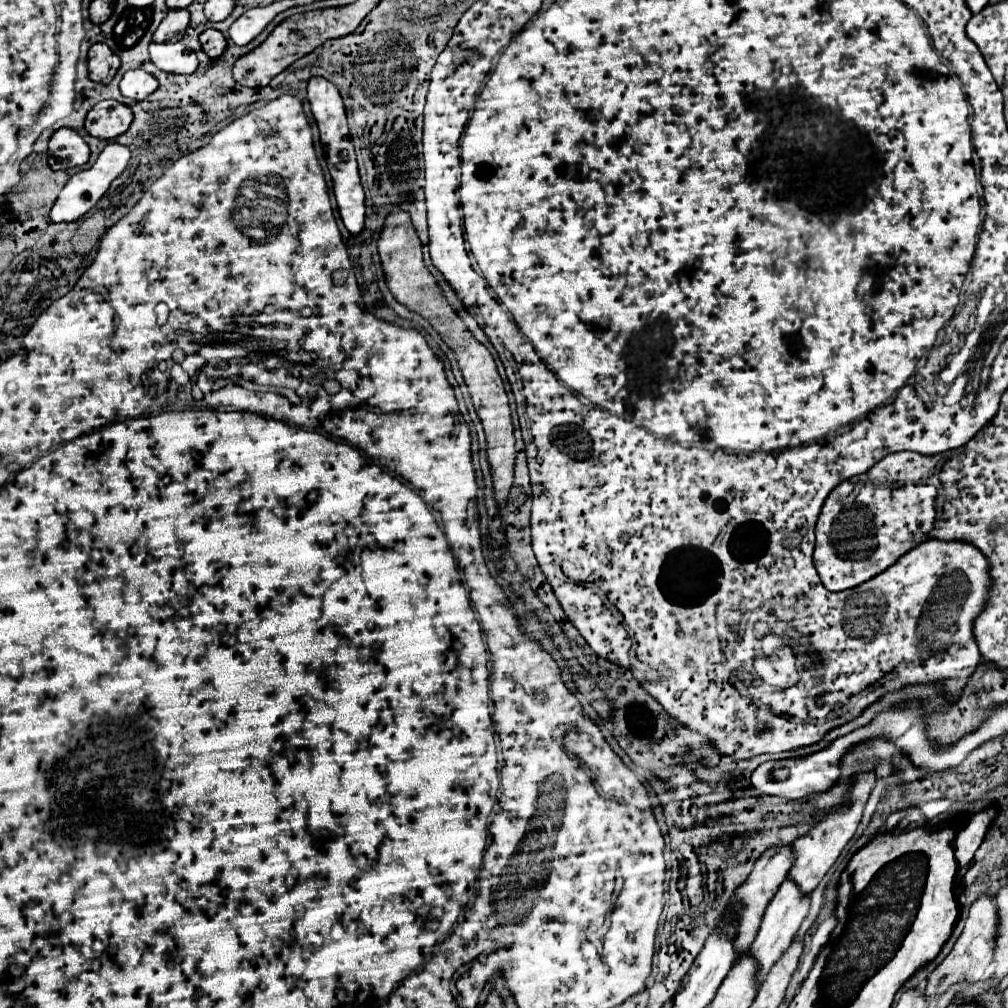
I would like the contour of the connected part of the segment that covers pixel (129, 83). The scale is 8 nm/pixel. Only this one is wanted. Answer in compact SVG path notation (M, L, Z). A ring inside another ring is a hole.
M137 69L137 71L127 71L127 73L123 75L123 79L121 79L121 85L119 85L121 95L127 97L127 99L135 99L135 101L143 101L143 99L149 97L157 87L159 87L157 79L155 79L151 73L141 71L141 69Z

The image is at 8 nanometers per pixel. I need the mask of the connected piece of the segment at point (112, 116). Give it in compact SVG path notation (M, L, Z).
M125 103L109 109L91 109L85 119L85 131L97 139L115 139L125 133L133 121L133 113Z

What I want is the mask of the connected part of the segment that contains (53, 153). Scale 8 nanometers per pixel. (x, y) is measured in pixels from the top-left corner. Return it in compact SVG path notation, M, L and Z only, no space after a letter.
M57 129L49 139L49 167L53 171L71 169L87 163L89 147L73 129Z

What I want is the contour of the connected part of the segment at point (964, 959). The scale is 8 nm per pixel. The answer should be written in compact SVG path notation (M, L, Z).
M981 895L973 905L969 907L969 915L963 927L963 933L955 941L951 953L931 971L927 979L927 989L925 993L935 999L935 995L941 995L951 983L959 979L967 981L979 981L985 977L985 969L989 967L993 959L993 933L997 933L997 909L993 909L993 897Z

